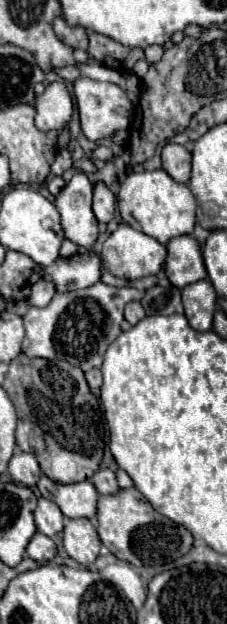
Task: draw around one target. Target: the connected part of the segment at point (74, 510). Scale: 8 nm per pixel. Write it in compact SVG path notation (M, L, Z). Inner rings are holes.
M40 476L38 490L44 498L56 502L66 518L94 518L98 492L90 480L76 484L58 484L48 476Z

